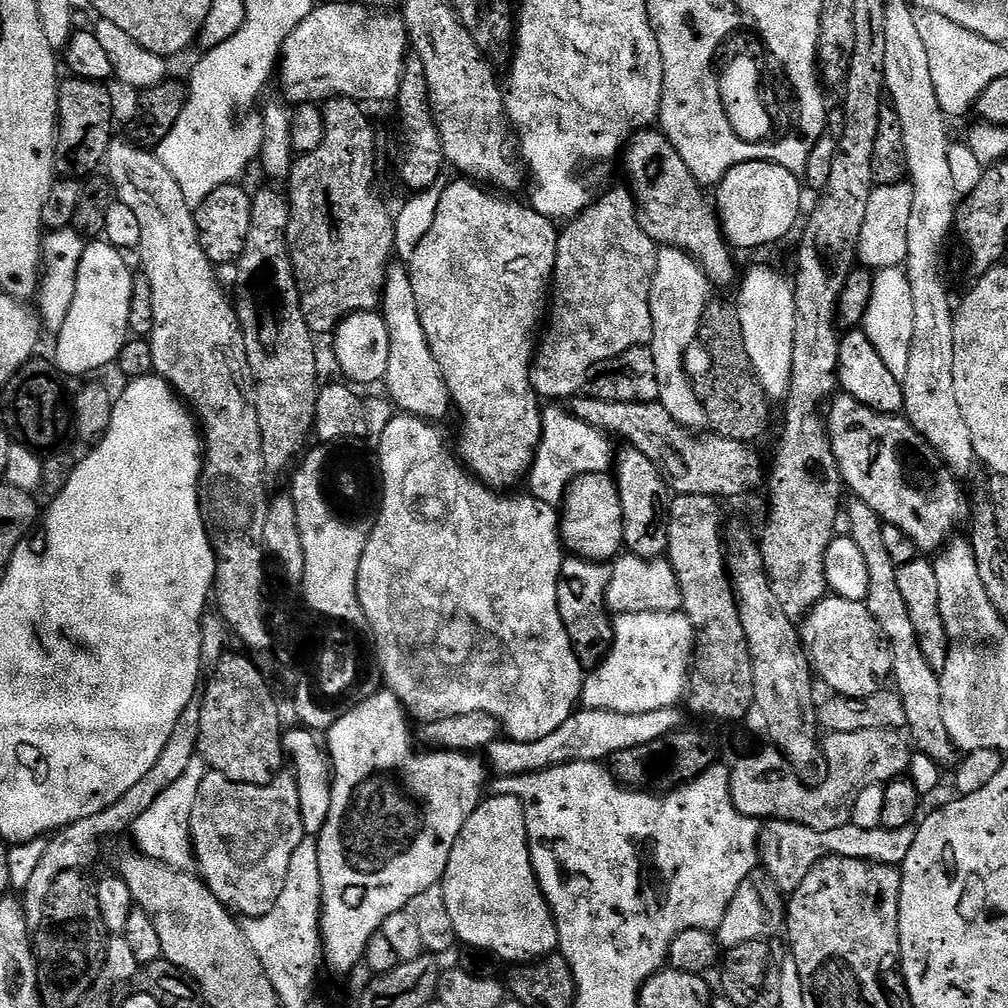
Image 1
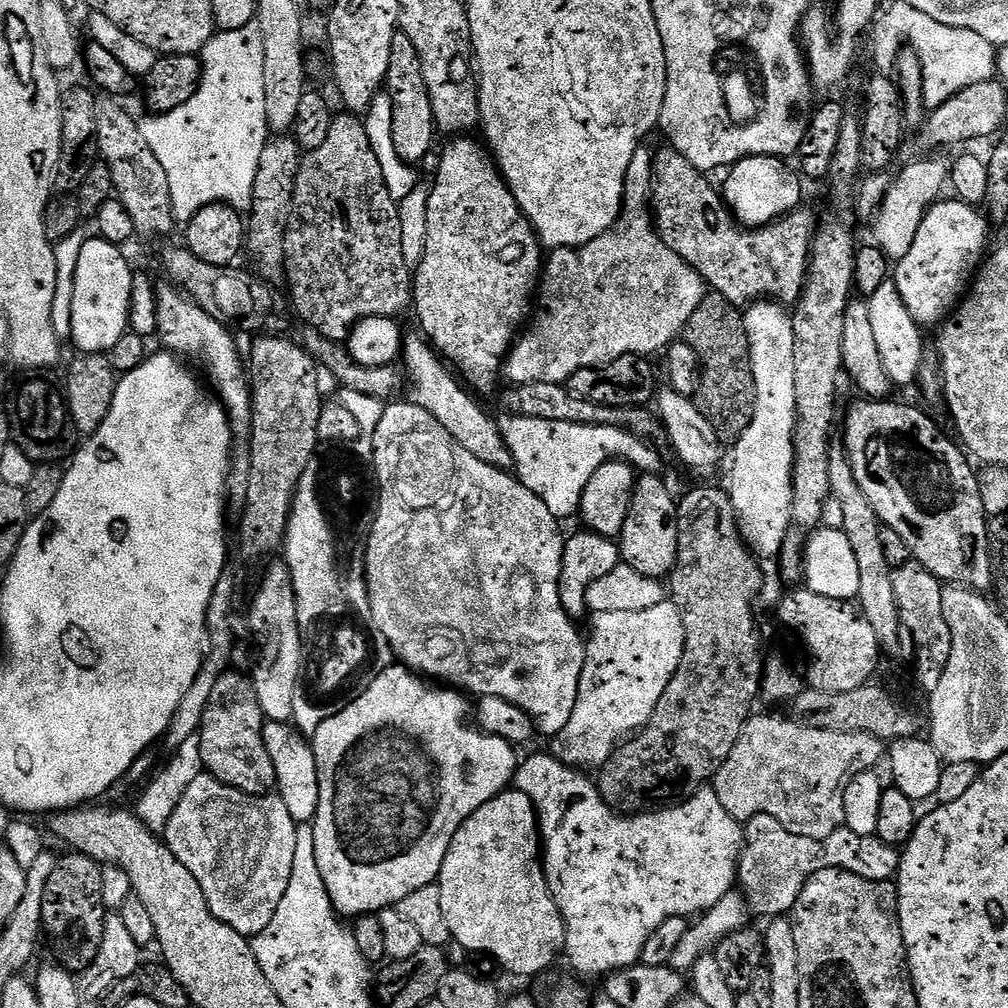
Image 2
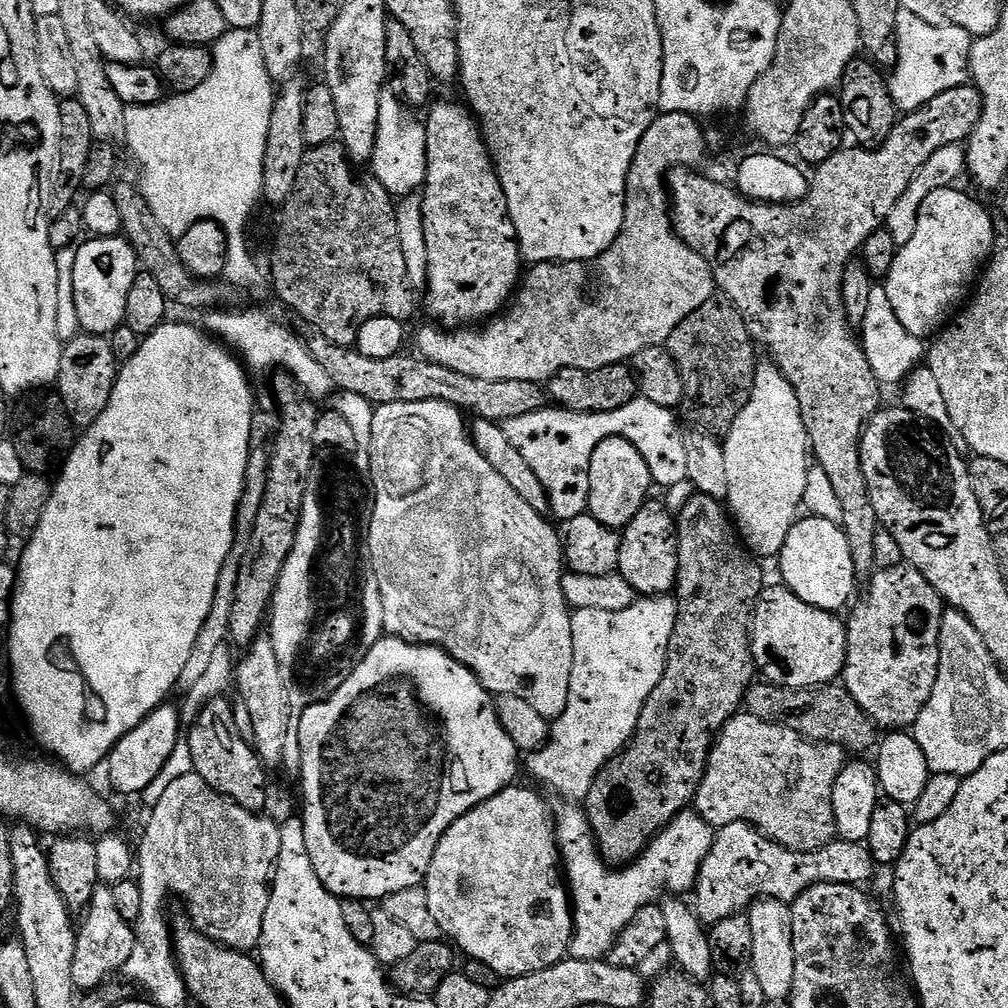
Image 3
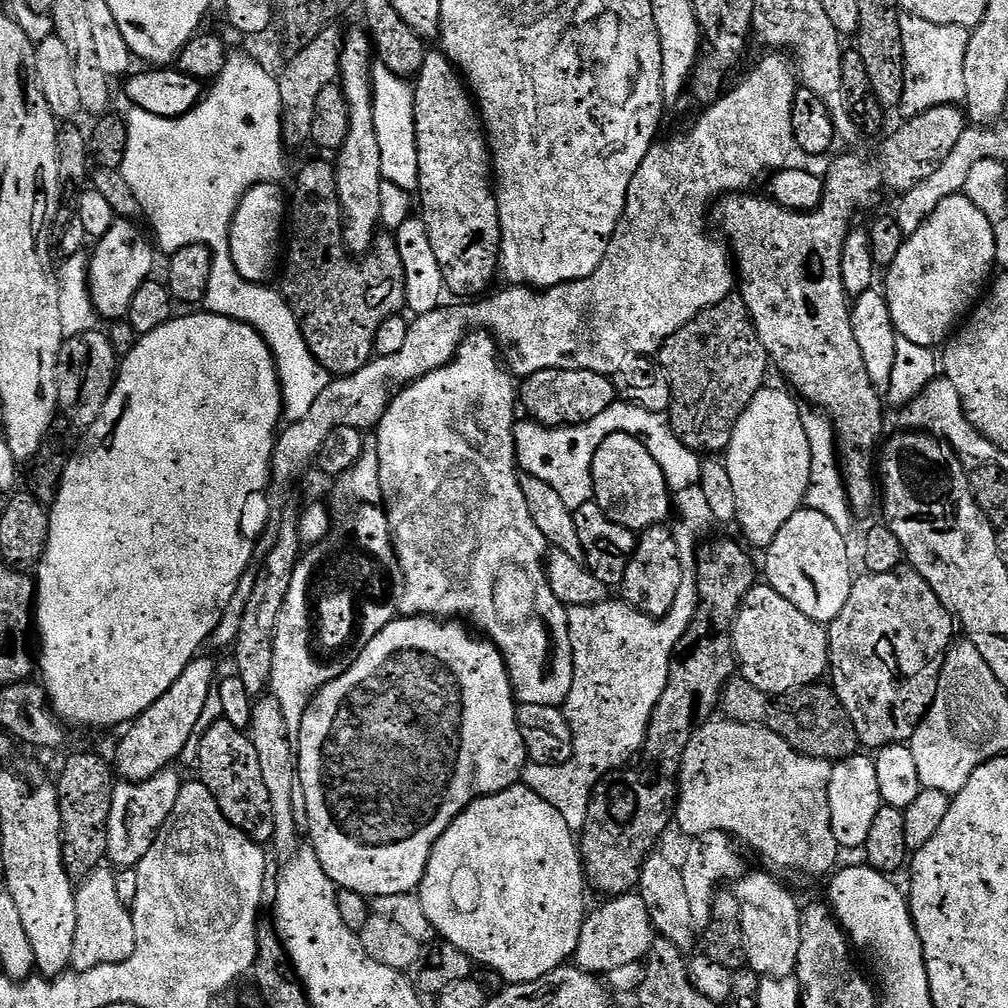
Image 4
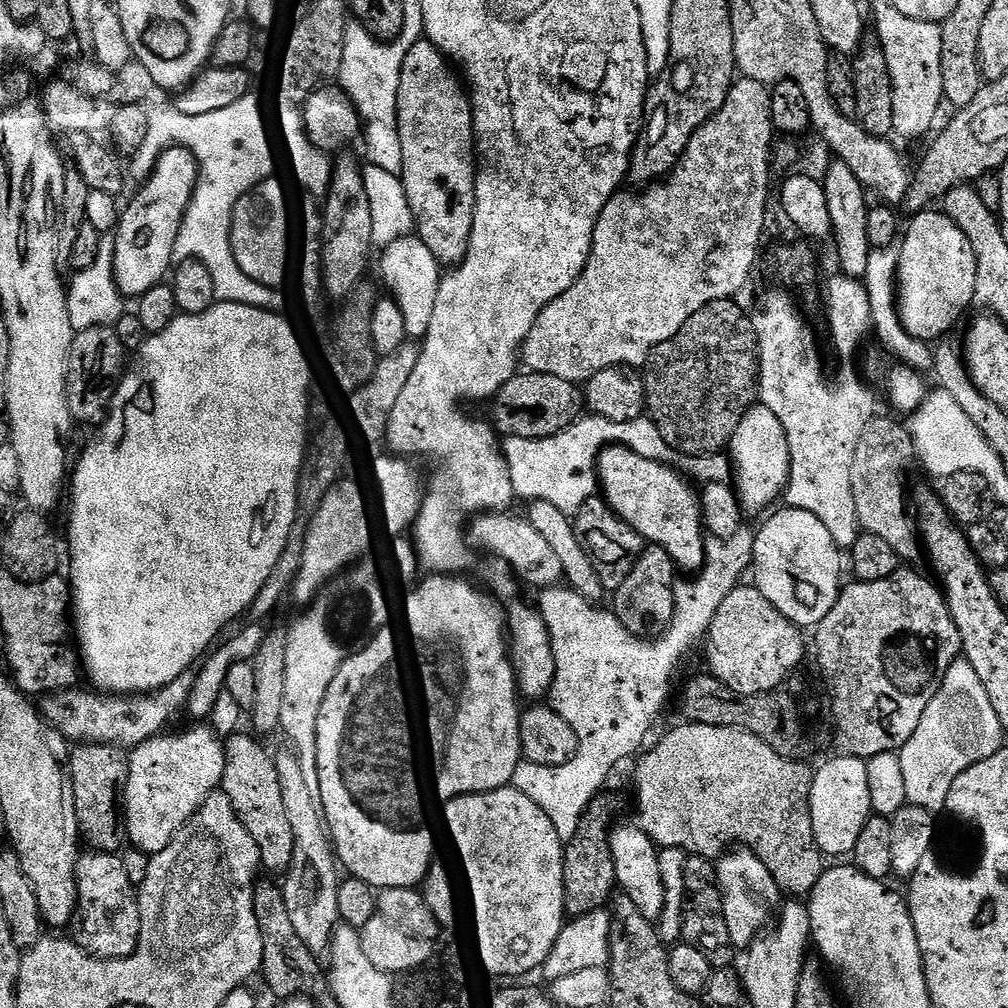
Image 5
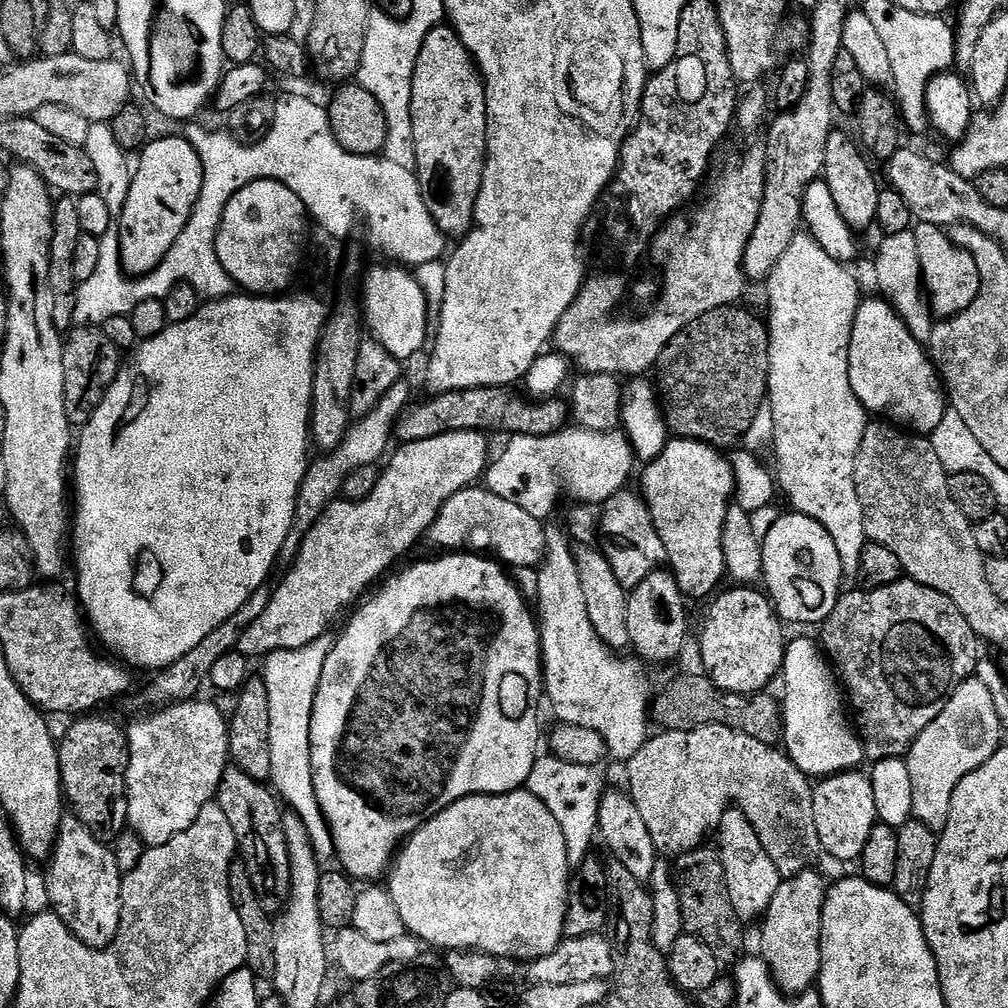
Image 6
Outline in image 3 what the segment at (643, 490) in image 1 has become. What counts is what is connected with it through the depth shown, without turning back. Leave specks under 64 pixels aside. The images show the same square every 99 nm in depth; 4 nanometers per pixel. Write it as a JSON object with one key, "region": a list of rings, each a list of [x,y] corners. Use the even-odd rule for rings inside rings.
{"region":[[[656,498],[649,499],[647,504],[630,518],[630,522],[620,532],[620,553],[618,554],[618,571],[626,582],[630,582],[637,597],[655,598],[669,595],[675,589],[678,574],[678,534],[676,533],[677,517]]]}

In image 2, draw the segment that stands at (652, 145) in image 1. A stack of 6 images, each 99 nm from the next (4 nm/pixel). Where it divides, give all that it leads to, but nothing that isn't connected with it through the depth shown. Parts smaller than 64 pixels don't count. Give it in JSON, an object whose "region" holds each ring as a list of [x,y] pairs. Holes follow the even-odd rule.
{"region":[[[664,146],[661,152],[657,151],[652,158],[652,219],[656,225],[656,233],[662,238],[662,242],[666,246],[670,246],[670,250],[674,254],[678,254],[678,258],[682,258],[688,265],[692,267],[697,274],[704,280],[705,285],[715,295],[726,298],[732,304],[737,306],[751,306],[757,302],[775,302],[781,306],[795,305],[799,300],[800,294],[804,289],[804,279],[808,273],[808,256],[812,253],[812,239],[816,237],[816,229],[818,227],[818,216],[815,216],[807,206],[801,206],[795,212],[787,212],[780,219],[775,220],[772,224],[767,224],[761,228],[745,228],[736,222],[735,216],[728,210],[727,204],[724,203],[723,195],[711,184],[709,177],[705,173],[699,172],[694,166],[690,166],[690,162],[686,162],[686,158],[682,158],[682,154],[678,154],[671,146]]]}

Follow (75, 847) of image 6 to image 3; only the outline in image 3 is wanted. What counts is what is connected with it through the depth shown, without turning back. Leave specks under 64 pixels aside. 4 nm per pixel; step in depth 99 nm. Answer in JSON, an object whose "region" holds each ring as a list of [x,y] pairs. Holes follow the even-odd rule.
{"region":[[[101,886],[96,889],[90,906],[83,913],[84,925],[79,925],[74,946],[74,974],[72,981],[81,993],[95,992],[97,988],[105,987],[113,979],[115,972],[119,973],[130,962],[136,945],[136,930],[133,925],[118,914],[118,905],[114,902],[112,888]]]}

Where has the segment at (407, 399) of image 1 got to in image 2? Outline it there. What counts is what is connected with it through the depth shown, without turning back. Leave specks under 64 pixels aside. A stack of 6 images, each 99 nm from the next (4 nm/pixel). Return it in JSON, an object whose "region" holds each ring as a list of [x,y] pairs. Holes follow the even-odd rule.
{"region":[[[405,335],[402,340],[402,367],[410,392],[412,388],[411,403],[426,410],[426,414],[434,414],[434,418],[442,422],[442,427],[448,431],[450,438],[454,438],[458,446],[470,450],[470,454],[474,454],[478,462],[486,462],[495,468],[511,469],[512,455],[506,446],[504,435],[500,432],[499,423],[484,413],[484,408],[475,400],[475,395],[468,396],[469,389],[453,375],[449,365],[441,359],[427,339],[423,335],[415,335]]]}

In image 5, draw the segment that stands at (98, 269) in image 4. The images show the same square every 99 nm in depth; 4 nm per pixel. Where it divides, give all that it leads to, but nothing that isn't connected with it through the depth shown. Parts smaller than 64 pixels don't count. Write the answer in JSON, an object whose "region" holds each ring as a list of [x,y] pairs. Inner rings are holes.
{"region":[[[179,146],[166,148],[141,183],[145,184],[140,193],[125,208],[123,205],[114,229],[116,241],[112,244],[110,265],[114,287],[121,297],[139,298],[169,275],[174,264],[174,242],[180,233],[184,210],[196,187],[197,175],[196,159],[188,151]]]}

